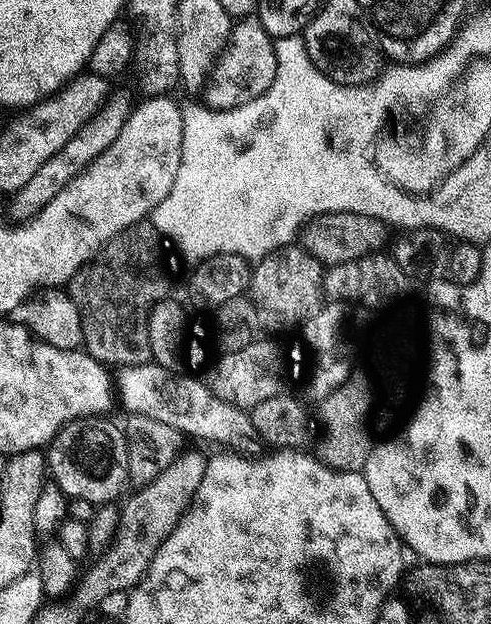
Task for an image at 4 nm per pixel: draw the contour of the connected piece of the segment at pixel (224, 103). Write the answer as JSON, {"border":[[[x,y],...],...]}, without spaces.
{"border":[[[255,16],[240,18],[232,26],[232,36],[228,45],[218,58],[208,80],[203,97],[208,107],[215,109],[234,109],[267,91],[275,83],[275,47],[274,38]]]}

